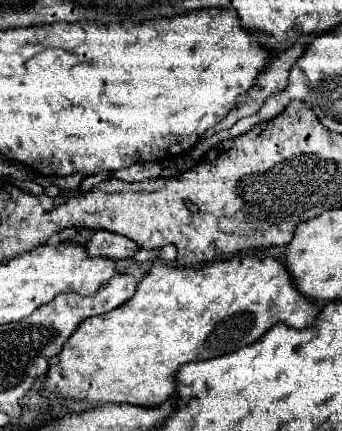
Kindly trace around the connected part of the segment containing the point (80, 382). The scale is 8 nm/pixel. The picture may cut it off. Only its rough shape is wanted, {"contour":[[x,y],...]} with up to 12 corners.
{"contour":[[271,255],[157,261],[43,389],[161,405],[181,365],[321,307]]}

